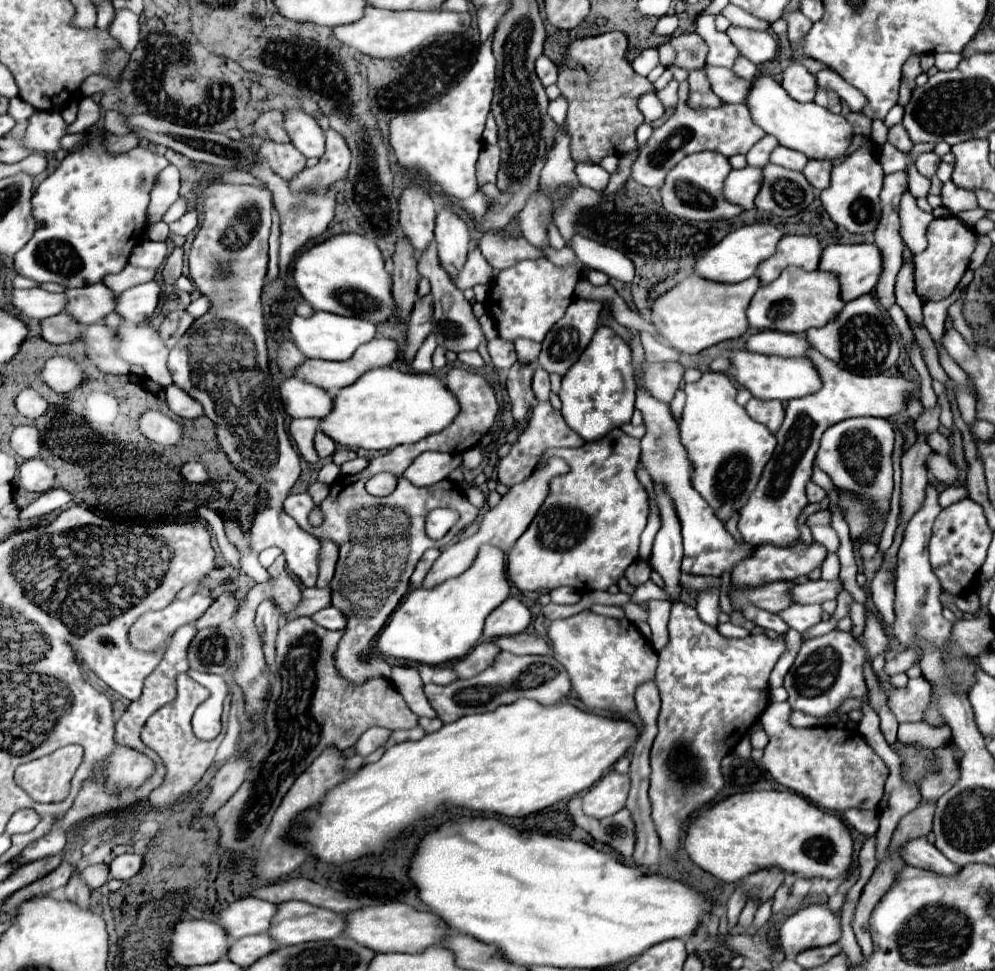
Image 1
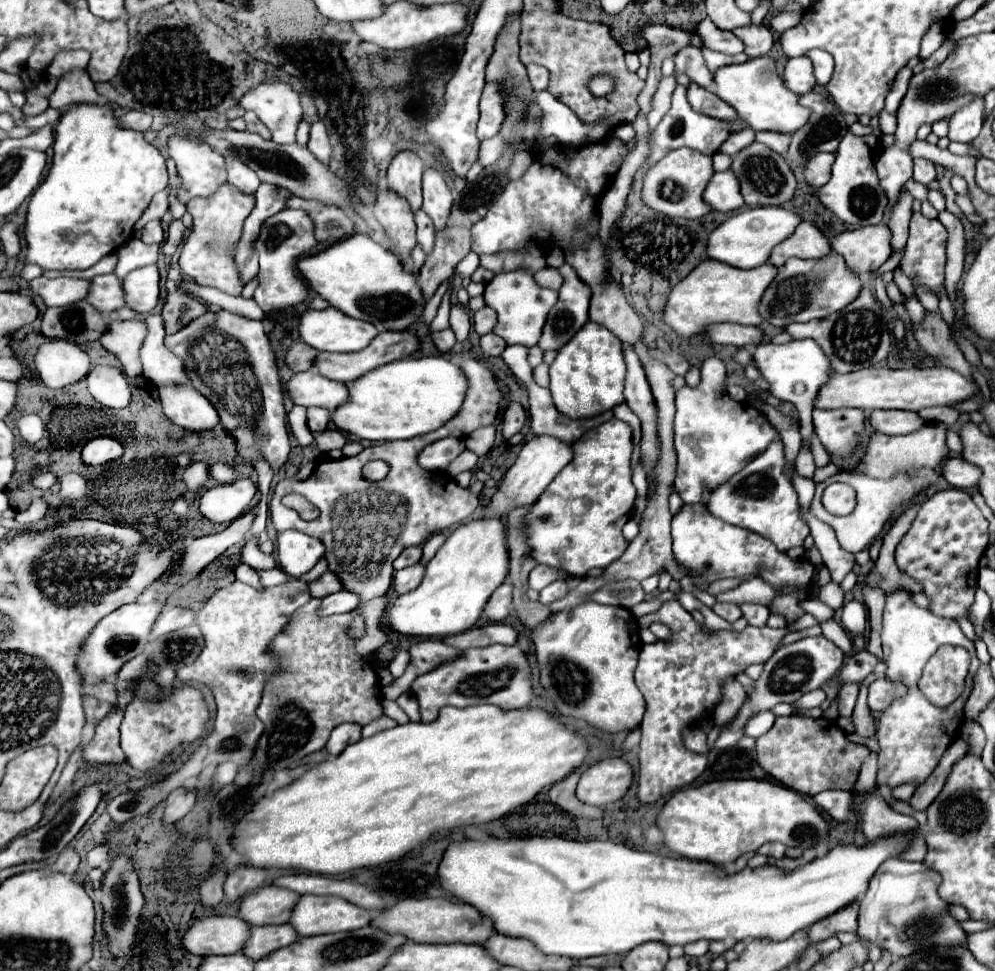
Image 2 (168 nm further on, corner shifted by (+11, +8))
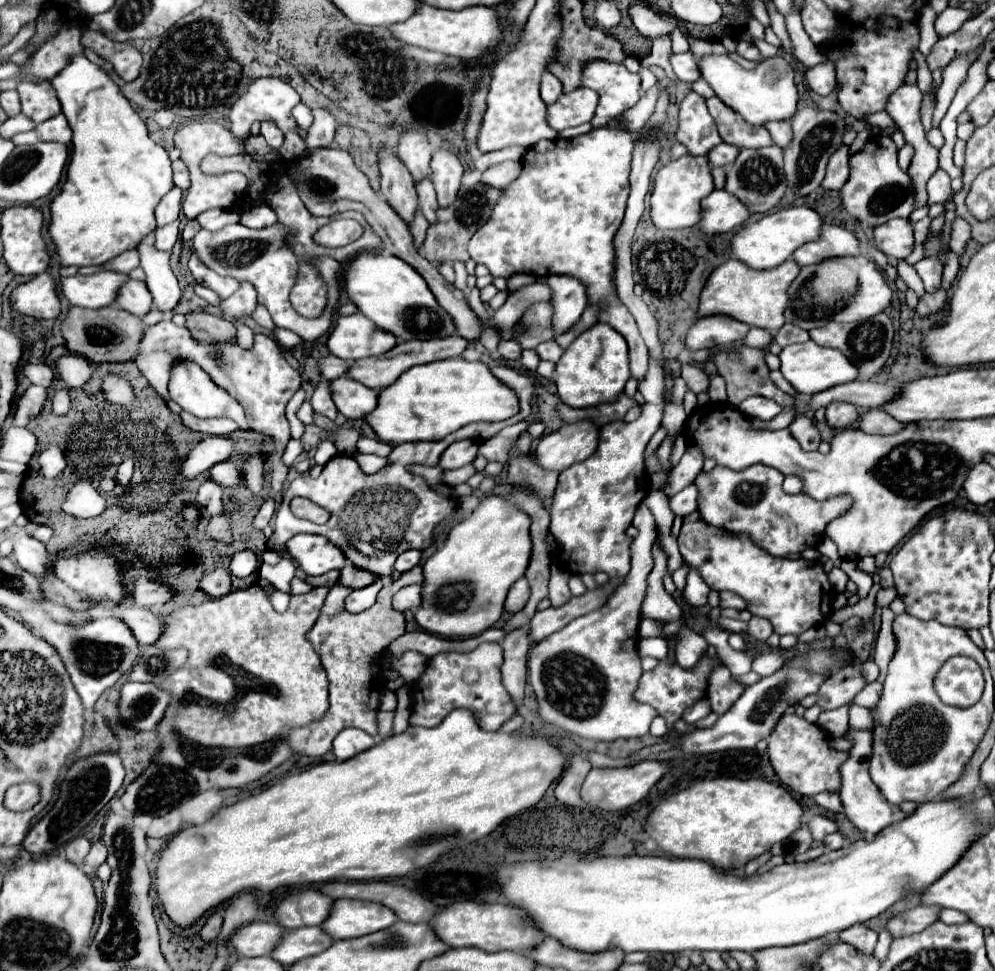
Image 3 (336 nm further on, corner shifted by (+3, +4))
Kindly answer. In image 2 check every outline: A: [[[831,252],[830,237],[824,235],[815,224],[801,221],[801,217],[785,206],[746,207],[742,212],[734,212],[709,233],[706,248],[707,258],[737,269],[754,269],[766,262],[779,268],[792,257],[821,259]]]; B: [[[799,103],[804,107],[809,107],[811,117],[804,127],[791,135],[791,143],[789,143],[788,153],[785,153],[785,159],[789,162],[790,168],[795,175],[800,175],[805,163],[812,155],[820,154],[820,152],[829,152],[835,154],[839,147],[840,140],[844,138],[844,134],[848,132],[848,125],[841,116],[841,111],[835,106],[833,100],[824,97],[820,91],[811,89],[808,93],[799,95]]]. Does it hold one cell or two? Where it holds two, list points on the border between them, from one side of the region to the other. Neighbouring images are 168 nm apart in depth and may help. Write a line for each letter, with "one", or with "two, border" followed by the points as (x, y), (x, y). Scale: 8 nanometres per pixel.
A: two, border (801, 221), (786, 238), (783, 238), (770, 251), (767, 261)
B: one

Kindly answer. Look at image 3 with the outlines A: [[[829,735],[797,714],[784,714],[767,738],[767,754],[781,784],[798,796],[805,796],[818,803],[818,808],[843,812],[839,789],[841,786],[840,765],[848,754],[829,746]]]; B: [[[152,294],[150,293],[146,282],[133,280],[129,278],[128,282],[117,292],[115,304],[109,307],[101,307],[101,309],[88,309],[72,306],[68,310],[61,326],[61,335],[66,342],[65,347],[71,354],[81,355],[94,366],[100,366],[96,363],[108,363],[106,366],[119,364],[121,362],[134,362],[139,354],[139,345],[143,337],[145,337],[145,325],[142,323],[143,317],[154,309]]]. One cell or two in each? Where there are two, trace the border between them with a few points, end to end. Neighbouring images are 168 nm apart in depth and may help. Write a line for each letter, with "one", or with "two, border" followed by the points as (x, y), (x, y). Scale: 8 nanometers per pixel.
A: two, border (838, 792), (822, 791), (812, 799)
B: two, border (114, 306), (123, 308), (142, 318)

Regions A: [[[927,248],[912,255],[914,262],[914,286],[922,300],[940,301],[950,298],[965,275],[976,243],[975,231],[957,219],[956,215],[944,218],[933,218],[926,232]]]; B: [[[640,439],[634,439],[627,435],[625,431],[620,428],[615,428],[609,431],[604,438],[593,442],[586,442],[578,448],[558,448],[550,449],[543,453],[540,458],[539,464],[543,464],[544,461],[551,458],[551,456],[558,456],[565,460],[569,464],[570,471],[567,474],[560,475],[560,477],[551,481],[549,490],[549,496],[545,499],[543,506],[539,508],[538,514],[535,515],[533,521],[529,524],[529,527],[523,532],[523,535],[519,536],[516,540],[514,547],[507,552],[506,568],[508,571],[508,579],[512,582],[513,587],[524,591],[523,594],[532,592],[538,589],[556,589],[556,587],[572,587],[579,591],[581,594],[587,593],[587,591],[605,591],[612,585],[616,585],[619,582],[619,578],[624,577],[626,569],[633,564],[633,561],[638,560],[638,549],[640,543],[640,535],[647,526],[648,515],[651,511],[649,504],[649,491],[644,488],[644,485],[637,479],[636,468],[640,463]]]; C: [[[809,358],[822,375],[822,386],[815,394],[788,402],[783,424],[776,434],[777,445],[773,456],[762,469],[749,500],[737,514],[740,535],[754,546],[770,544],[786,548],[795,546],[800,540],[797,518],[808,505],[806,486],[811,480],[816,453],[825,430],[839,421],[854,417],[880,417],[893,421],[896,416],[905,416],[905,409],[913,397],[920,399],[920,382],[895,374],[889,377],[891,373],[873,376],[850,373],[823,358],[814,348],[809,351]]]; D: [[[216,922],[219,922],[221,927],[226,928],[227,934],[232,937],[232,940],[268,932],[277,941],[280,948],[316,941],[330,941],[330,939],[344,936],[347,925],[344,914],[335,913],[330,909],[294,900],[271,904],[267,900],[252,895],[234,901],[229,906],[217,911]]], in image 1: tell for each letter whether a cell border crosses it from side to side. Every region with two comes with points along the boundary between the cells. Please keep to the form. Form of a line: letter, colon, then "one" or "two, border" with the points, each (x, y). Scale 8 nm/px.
A: one
B: one
C: one
D: two, border (278, 904), (277, 912), (271, 918), (268, 931)

